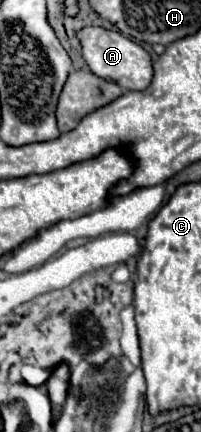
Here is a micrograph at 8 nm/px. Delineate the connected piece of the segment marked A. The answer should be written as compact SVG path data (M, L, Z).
M94 26L82 28L78 32L78 40L82 42L84 60L96 76L100 76L108 82L116 82L124 90L146 90L150 86L150 82L154 78L152 58L140 44L132 42L130 38L122 36L116 30L104 30L104 28L94 28Z

